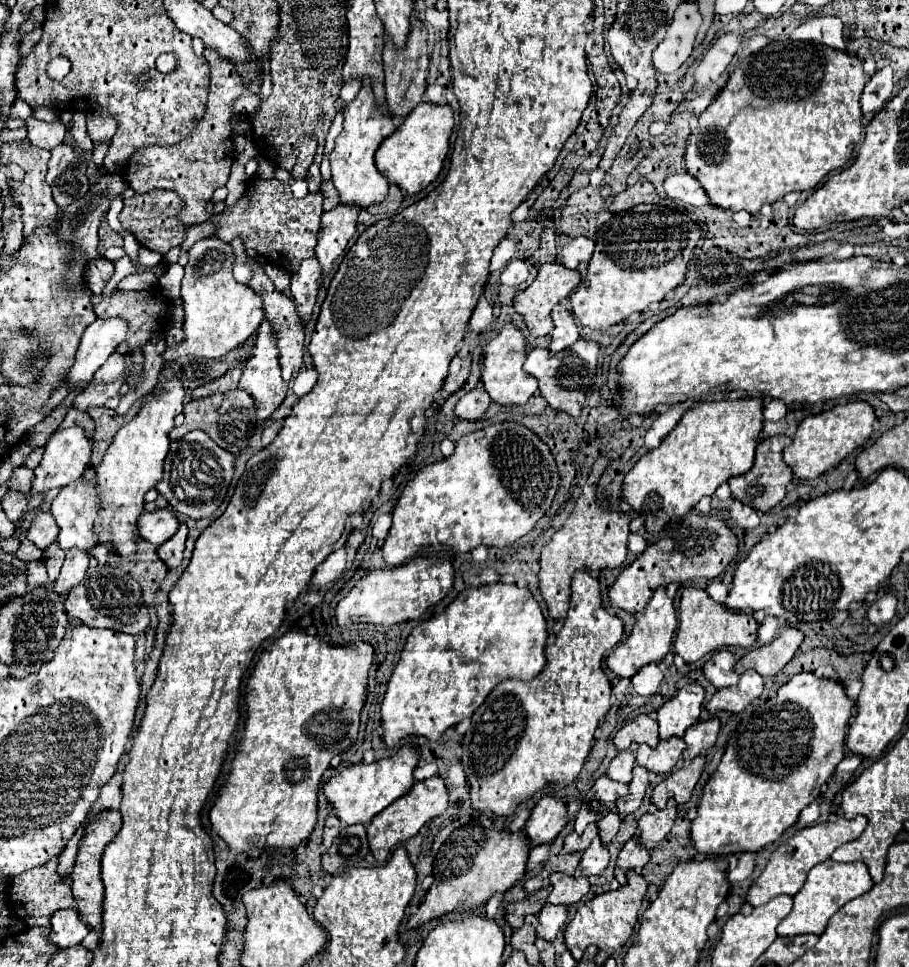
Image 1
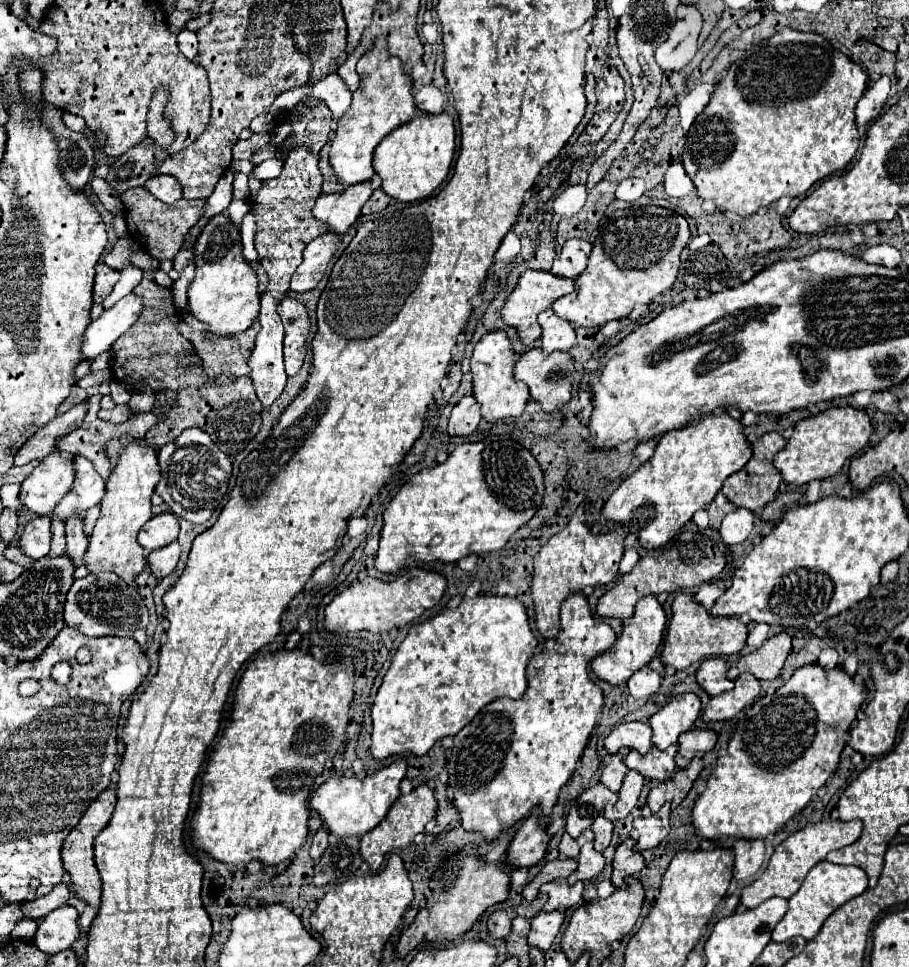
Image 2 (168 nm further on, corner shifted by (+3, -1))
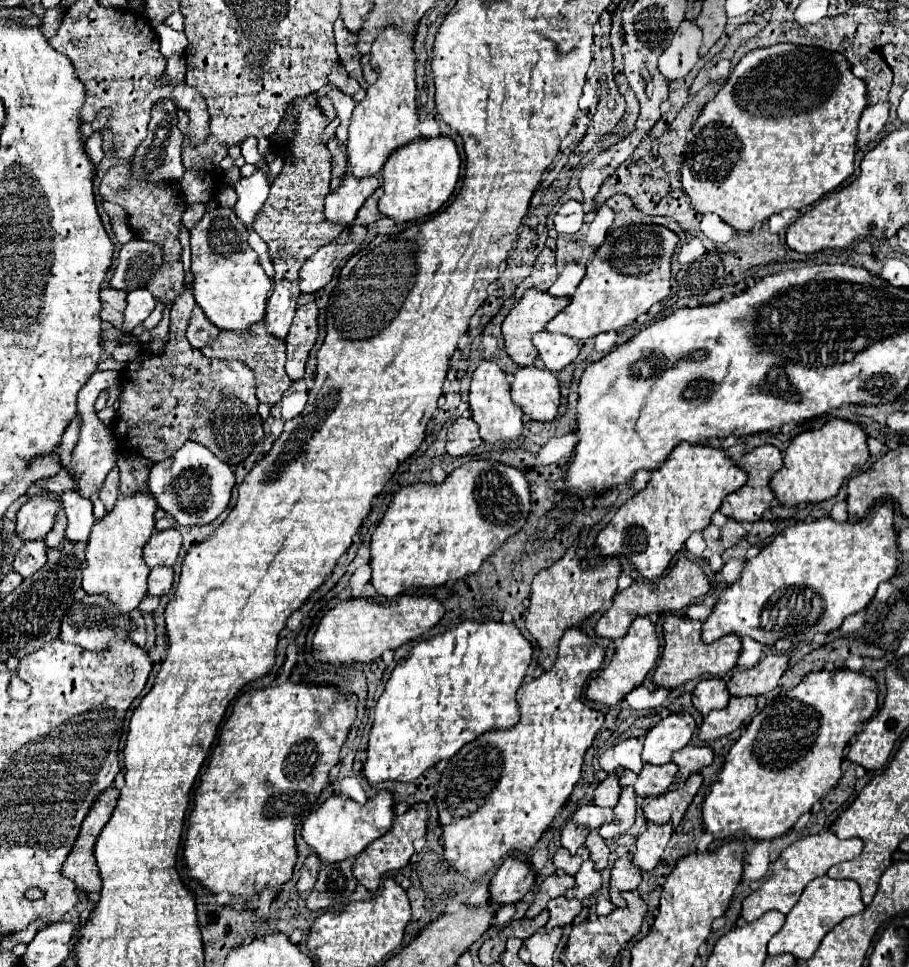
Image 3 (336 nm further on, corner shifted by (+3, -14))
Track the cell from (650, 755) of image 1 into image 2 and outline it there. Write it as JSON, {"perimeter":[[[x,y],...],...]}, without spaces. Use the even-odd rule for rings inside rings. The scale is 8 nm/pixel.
{"perimeter":[[[672,744],[666,750],[658,750],[656,746],[652,746],[648,754],[630,750],[630,754],[626,756],[626,766],[630,770],[638,770],[644,778],[668,780],[676,770],[676,762],[674,762],[676,752],[678,752],[678,744]]]}

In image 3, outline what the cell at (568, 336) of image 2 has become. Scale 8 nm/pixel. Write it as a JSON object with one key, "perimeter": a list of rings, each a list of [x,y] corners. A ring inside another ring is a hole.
{"perimeter":[[[540,331],[532,337],[532,343],[538,349],[538,355],[544,361],[544,367],[552,373],[562,371],[566,365],[570,365],[578,357],[576,341],[562,333]]]}

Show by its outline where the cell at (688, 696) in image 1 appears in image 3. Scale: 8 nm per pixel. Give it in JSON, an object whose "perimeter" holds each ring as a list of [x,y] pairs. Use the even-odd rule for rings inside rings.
{"perimeter":[[[690,713],[668,715],[660,723],[656,723],[644,737],[644,751],[642,751],[644,763],[652,765],[668,763],[672,753],[682,749],[690,741],[694,727],[696,723]]]}

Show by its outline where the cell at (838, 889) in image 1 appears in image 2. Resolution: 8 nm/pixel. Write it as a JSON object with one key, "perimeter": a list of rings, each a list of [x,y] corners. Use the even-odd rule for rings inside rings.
{"perimeter":[[[822,860],[818,866],[814,866],[810,870],[802,888],[788,900],[790,908],[784,914],[784,918],[776,924],[776,930],[772,932],[772,940],[774,942],[786,942],[794,936],[802,936],[806,940],[812,940],[820,932],[824,920],[838,906],[842,906],[850,898],[862,894],[866,888],[868,888],[866,872],[862,872],[858,866],[838,866],[838,864],[830,864],[830,862]]]}

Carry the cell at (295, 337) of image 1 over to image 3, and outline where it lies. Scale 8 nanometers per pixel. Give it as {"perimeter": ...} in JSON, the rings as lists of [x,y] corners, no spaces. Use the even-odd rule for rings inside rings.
{"perimeter":[[[306,303],[298,307],[286,337],[286,373],[292,381],[304,377],[304,365],[310,349],[318,339],[318,307]]]}

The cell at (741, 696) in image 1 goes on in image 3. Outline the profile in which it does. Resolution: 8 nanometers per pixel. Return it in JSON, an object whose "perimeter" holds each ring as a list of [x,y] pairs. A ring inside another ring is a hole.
{"perimeter":[[[730,697],[728,707],[720,711],[712,711],[704,717],[702,727],[698,731],[700,741],[710,741],[724,737],[732,731],[736,731],[740,725],[744,725],[756,711],[756,699],[738,699]]]}

